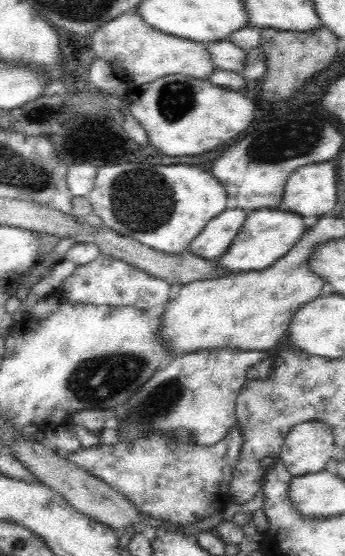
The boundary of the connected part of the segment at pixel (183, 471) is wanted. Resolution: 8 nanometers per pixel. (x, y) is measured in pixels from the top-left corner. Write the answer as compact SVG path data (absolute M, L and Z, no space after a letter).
M238 424L224 437L222 442L210 448L189 446L178 439L168 439L162 433L152 433L136 442L118 442L116 445L100 445L92 448L80 448L80 451L65 455L64 459L72 465L85 470L97 479L103 480L114 490L121 492L143 514L166 520L172 524L194 524L203 518L220 513L231 502L229 484L232 472L241 456L243 446L242 429Z

